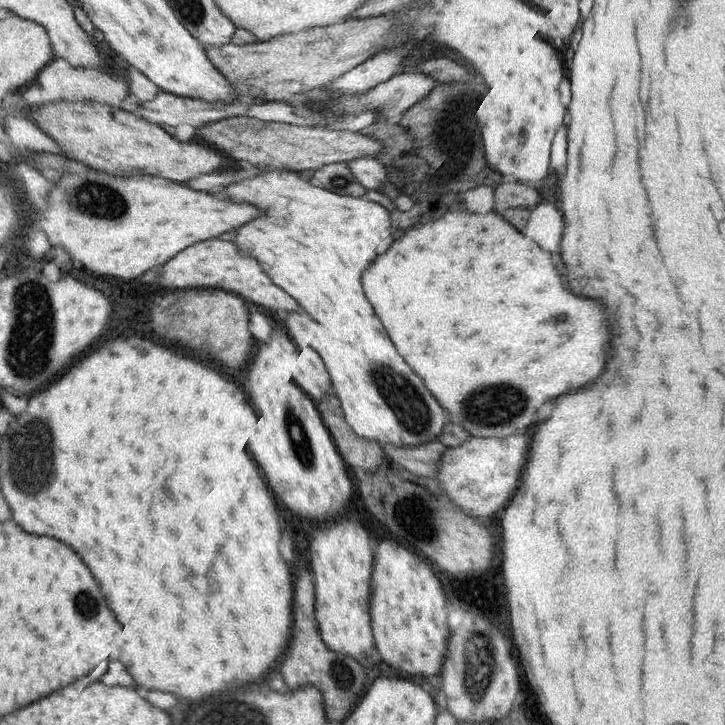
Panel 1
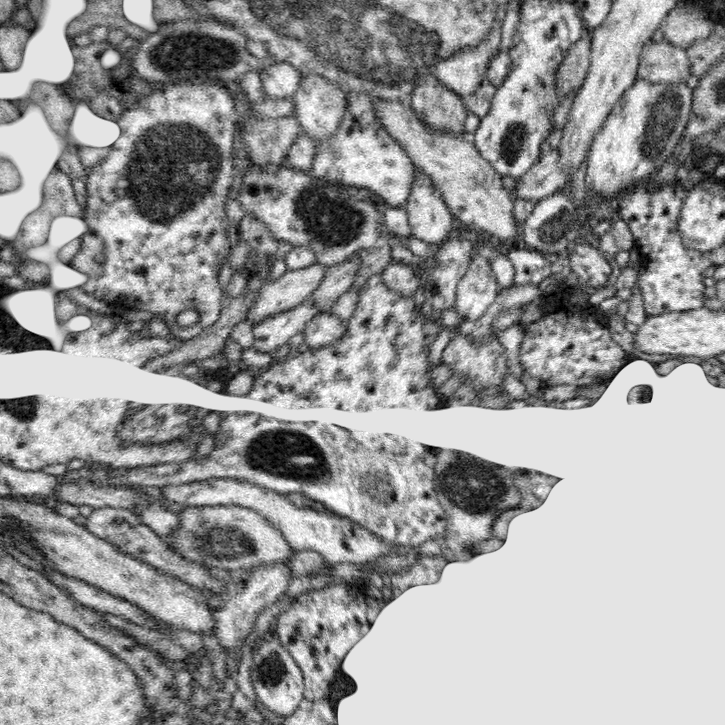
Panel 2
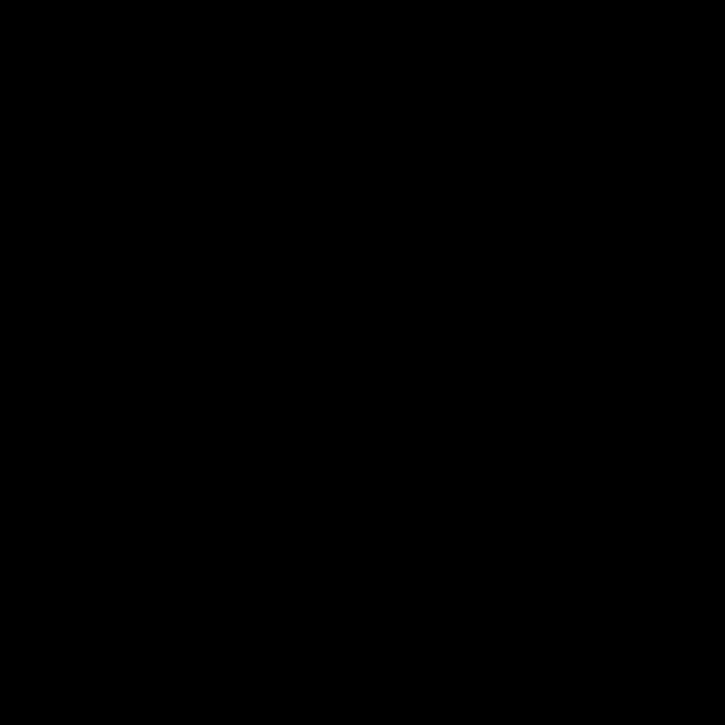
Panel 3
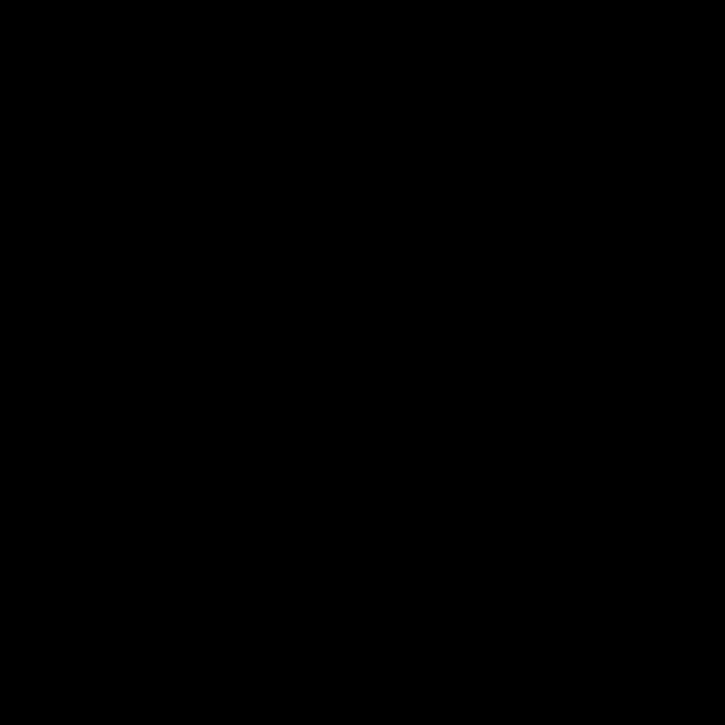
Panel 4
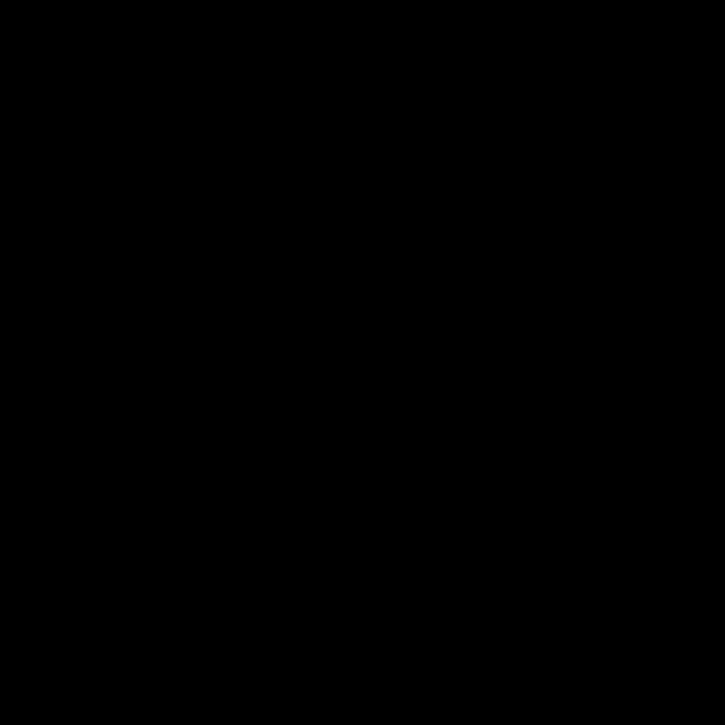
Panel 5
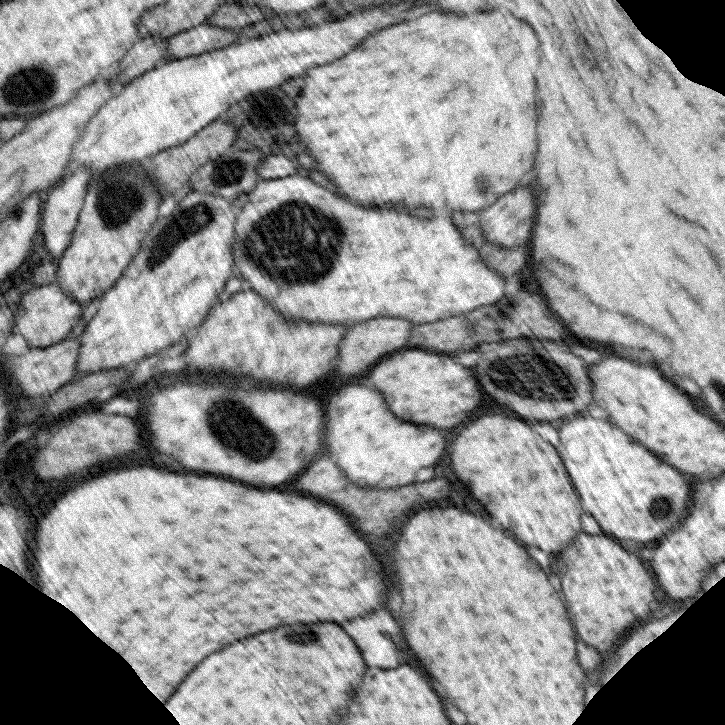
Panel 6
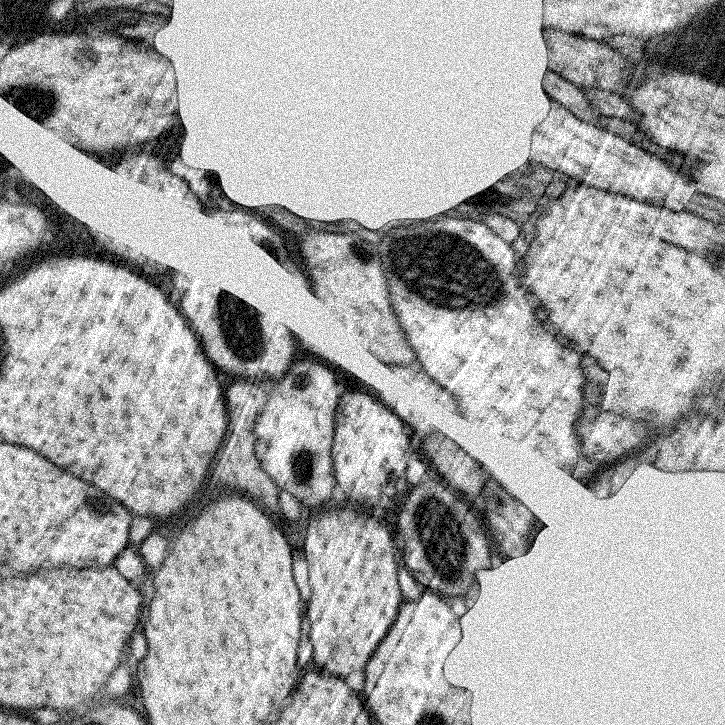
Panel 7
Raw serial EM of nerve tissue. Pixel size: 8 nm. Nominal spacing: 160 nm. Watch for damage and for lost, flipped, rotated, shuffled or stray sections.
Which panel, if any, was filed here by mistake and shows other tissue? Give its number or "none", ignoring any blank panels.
2

